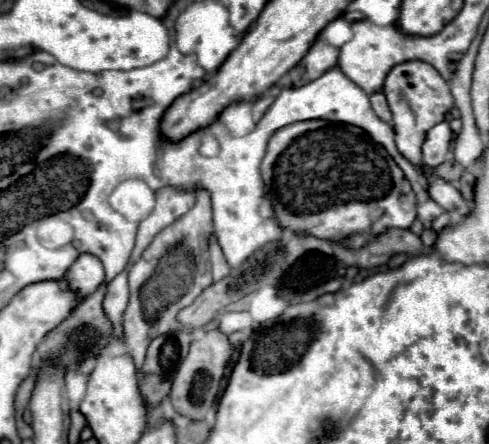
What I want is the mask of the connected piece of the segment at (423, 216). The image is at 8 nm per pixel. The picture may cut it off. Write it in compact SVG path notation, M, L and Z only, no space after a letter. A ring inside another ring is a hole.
M428 199L426 202L418 205L417 219L424 224L431 222L441 214L441 210L442 208L437 203L432 199Z

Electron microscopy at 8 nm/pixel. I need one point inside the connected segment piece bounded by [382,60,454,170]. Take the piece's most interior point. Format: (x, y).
(418, 96)

